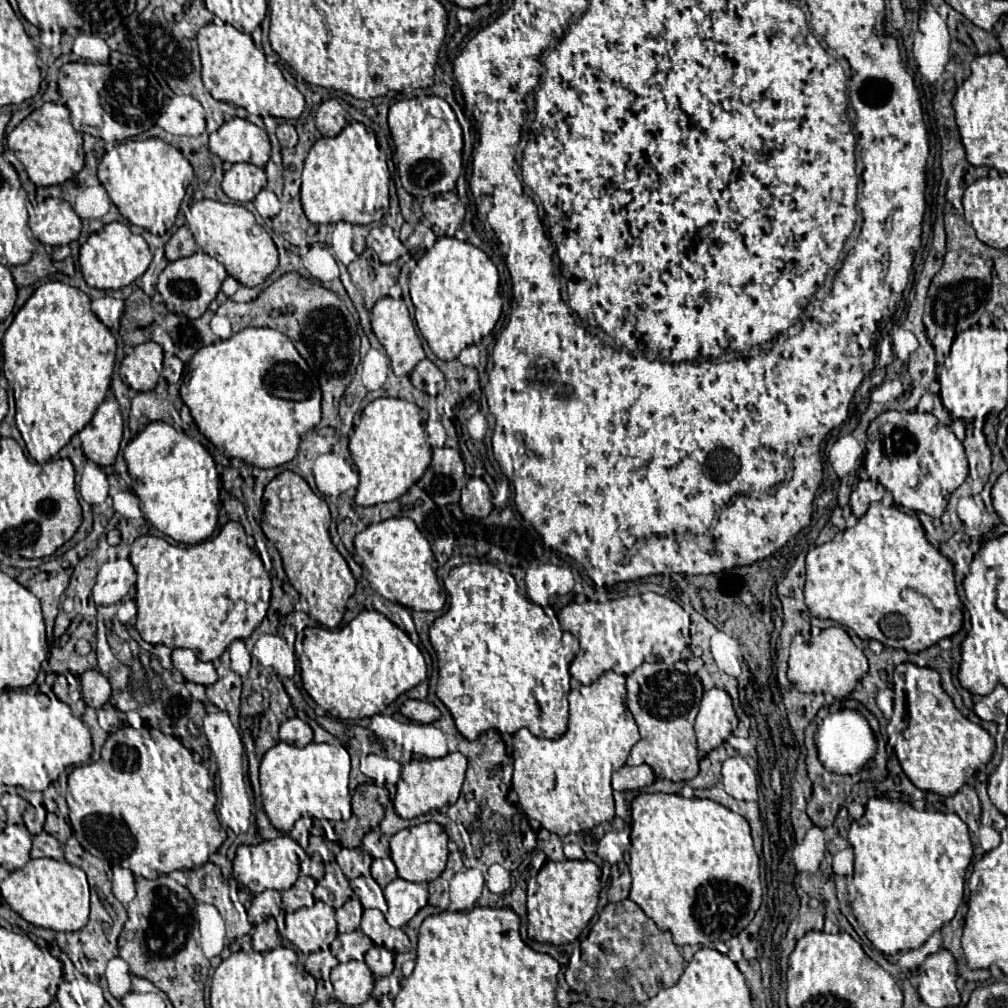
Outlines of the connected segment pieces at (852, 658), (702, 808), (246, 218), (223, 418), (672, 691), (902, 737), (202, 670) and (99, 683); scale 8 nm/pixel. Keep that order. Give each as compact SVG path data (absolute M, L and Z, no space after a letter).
M843 627L823 629L819 635L797 635L791 643L787 677L797 691L803 693L831 693L835 699L845 699L867 673L867 657Z
M641 793L639 797L635 797L635 801L631 803L631 846L629 849L630 861L629 871L633 877L633 885L629 893L631 901L635 901L643 913L647 917L651 917L659 929L663 931L671 931L673 935L673 943L675 945L705 945L709 947L711 943L717 941L729 941L731 937L737 937L755 917L757 909L762 903L762 884L760 881L759 856L753 849L753 839L751 839L751 831L749 831L749 823L733 813L731 809L723 807L721 803L715 803L711 799L685 799L683 795L669 795L669 793Z
M201 199L191 205L189 229L197 245L219 263L225 265L227 273L245 287L263 285L265 279L277 267L277 249L269 233L257 225L253 213L237 203L219 203L213 199Z
M249 327L249 329L243 329L239 333L235 333L231 339L225 339L225 341L219 341L219 343L213 343L213 345L207 345L207 347L201 347L191 363L191 377L189 377L189 383L185 387L181 387L181 399L183 403L189 407L199 431L215 445L215 449L225 455L225 457L237 457L249 465L255 465L255 467L261 467L261 469L273 469L273 467L279 467L283 463L289 463L295 455L297 455L297 447L299 447L299 441L301 437L311 431L319 421L321 421L321 389L319 389L319 381L317 377L313 375L313 371L309 369L309 365L305 363L305 359L297 353L297 349L293 347L291 339L275 329L269 329L269 327L263 327L263 329L255 329L255 327Z
M643 663L639 665L631 675L627 675L627 709L633 713L635 723L639 727L641 739L633 745L627 765L641 765L647 763L657 777L671 779L671 781L687 781L693 779L699 771L699 755L697 755L697 741L693 723L699 711L699 703L703 697L703 685L697 675L691 675L685 669L685 663L681 667L677 665L665 665L665 663Z
M901 663L895 667L893 675L893 707L895 713L887 725L889 745L895 749L895 755L903 767L903 773L911 779L911 783L923 791L931 791L943 797L955 795L965 781L979 769L983 769L995 751L995 739L981 727L971 723L967 717L959 713L953 705L953 699L943 691L939 673L929 667L917 667L913 663Z
M175 649L171 659L173 659L173 667L185 677L185 681L193 681L207 687L219 679L213 663L199 661L195 653L189 649Z
M87 671L81 677L81 685L83 685L83 701L93 709L101 709L111 697L111 685L99 671Z

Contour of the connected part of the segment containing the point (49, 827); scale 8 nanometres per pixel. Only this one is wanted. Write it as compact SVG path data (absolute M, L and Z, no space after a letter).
M49 812L46 816L44 831L53 835L62 844L72 836L71 826L68 821Z

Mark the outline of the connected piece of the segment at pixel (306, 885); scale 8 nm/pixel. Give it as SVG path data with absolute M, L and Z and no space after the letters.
M300 874L301 877L297 879L297 883L285 891L281 891L281 908L286 913L292 913L299 907L311 907L314 905L316 899L313 897L313 889L316 887L316 881L313 878L305 877Z

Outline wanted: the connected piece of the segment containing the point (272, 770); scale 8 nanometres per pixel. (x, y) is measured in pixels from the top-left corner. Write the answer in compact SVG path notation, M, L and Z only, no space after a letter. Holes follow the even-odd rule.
M283 741L271 747L261 761L261 799L271 825L281 833L289 833L299 817L309 815L313 826L306 852L318 853L324 863L333 860L343 848L339 842L331 842L325 838L320 821L348 821L351 817L354 791L349 790L350 764L349 753L343 745L309 743L305 747L295 747ZM333 844L340 847L339 852L333 852Z

